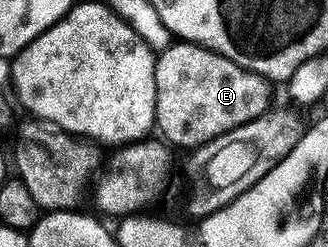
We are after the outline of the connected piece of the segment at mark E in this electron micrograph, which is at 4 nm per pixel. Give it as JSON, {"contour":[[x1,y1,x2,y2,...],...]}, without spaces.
{"contour":[[178,40,161,51,154,63,154,75,156,130,174,148,206,146,212,140,256,120,272,106,270,79,240,68,240,64,197,46,195,42]]}

